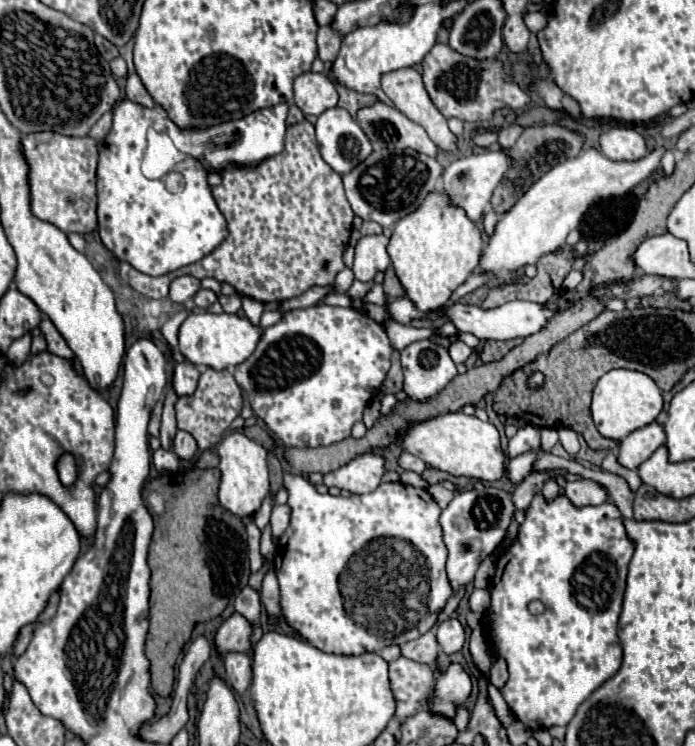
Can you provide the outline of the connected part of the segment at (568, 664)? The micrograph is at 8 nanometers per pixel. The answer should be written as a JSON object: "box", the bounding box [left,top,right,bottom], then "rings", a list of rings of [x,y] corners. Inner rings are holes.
{"box":[486,494,634,730],"rings":[[[536,494],[532,504],[528,506],[528,514],[526,514],[526,520],[524,524],[520,526],[518,530],[518,536],[516,540],[512,542],[512,546],[498,558],[498,564],[496,564],[496,574],[492,578],[492,584],[490,584],[490,596],[492,596],[492,602],[490,602],[490,610],[486,614],[486,620],[488,620],[488,636],[490,636],[490,642],[492,646],[496,648],[496,652],[500,656],[506,658],[508,662],[508,682],[506,686],[502,688],[502,696],[504,700],[508,702],[510,710],[514,712],[514,716],[526,724],[530,730],[536,730],[536,728],[552,728],[552,726],[566,726],[570,722],[570,718],[574,718],[578,706],[604,682],[608,680],[610,676],[616,674],[616,670],[620,668],[622,664],[622,646],[620,646],[620,640],[616,636],[616,630],[618,630],[618,614],[622,612],[622,594],[626,590],[626,574],[628,574],[628,564],[630,564],[630,558],[634,554],[634,540],[628,538],[626,534],[626,528],[622,524],[622,514],[620,510],[612,504],[612,502],[604,502],[600,506],[586,506],[586,508],[574,508],[570,504],[570,500],[566,496],[558,496],[552,504],[548,504],[544,500],[542,494]],[[532,600],[540,600],[544,602],[544,612],[538,614],[538,616],[532,616],[528,612],[528,602]]]}

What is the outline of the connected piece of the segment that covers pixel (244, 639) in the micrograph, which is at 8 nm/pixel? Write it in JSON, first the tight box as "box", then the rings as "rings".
{"box":[214,614,252,656],"rings":[[[232,614],[216,632],[214,646],[220,656],[230,652],[246,652],[250,648],[250,632],[252,626],[240,614]]]}

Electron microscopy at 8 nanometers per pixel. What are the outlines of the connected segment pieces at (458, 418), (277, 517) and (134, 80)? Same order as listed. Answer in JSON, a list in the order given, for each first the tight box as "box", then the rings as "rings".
[{"box":[398,412,508,482],"rings":[[[450,412],[444,416],[430,418],[426,422],[414,424],[398,438],[406,452],[418,456],[428,466],[450,472],[452,476],[476,478],[482,482],[500,480],[508,468],[508,456],[500,446],[498,430],[490,422],[482,422],[476,416],[466,416],[464,412]]]},{"box":[270,506,290,538],"rings":[[[274,506],[272,508],[272,516],[270,516],[270,524],[272,524],[272,536],[280,538],[284,534],[284,530],[290,526],[290,506]]]},{"box":[126,74,154,108],"rings":[[[130,74],[128,76],[128,82],[126,82],[126,98],[130,98],[132,102],[138,102],[140,106],[146,106],[146,108],[154,108],[154,100],[150,98],[150,94],[146,92],[146,88],[142,86],[140,78],[136,74]]]}]

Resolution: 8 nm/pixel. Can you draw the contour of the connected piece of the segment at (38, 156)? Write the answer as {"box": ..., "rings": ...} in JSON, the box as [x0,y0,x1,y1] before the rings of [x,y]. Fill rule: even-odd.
{"box":[20,132,96,234],"rings":[[[34,132],[22,136],[20,150],[28,162],[32,214],[58,226],[66,234],[92,232],[96,228],[96,140],[88,136],[70,138],[54,132]]]}

